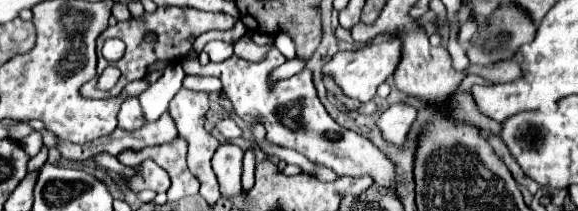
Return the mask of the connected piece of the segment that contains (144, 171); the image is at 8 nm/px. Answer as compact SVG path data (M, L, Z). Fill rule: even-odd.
M145 161L137 167L137 173L133 177L127 179L127 187L129 191L143 191L143 189L153 189L153 191L167 191L171 185L169 175L163 173L163 169L159 165L155 165L153 161Z

